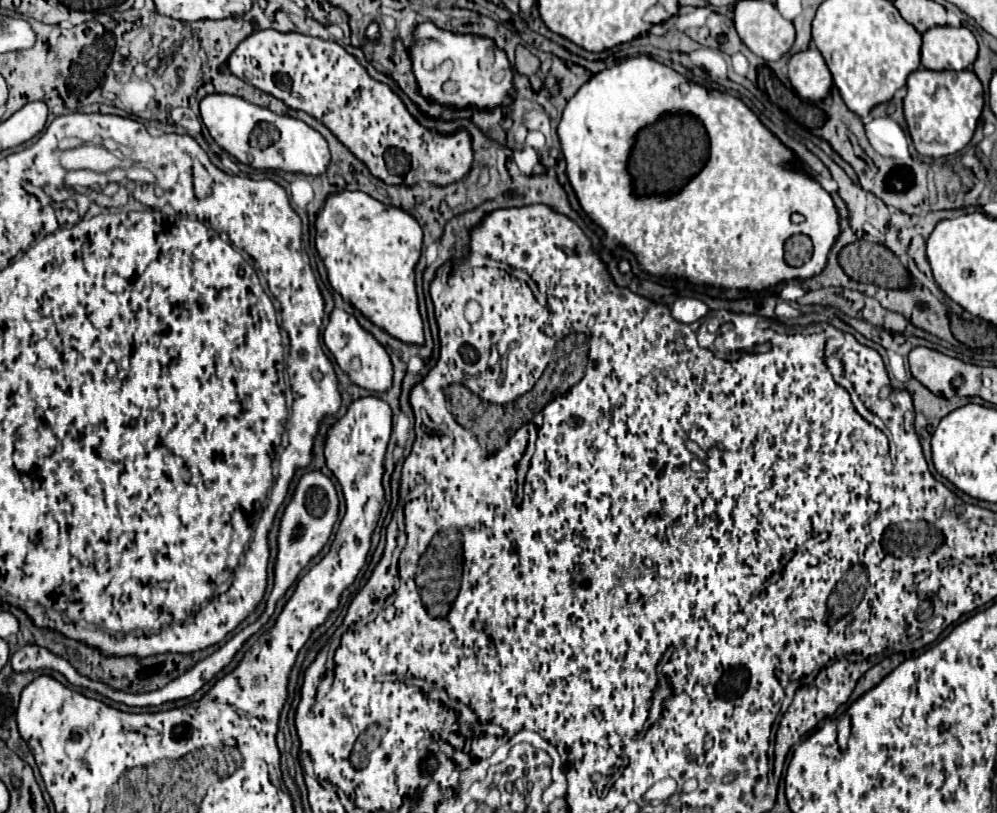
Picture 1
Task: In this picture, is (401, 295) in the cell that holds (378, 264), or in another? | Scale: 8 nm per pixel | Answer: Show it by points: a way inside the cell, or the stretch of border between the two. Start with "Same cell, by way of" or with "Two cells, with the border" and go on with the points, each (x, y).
Same cell, by way of (390, 280)

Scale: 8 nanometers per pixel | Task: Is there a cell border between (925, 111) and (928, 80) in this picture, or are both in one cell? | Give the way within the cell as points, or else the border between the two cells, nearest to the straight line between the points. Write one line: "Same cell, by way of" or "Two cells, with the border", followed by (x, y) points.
Same cell, by way of (918, 92)

